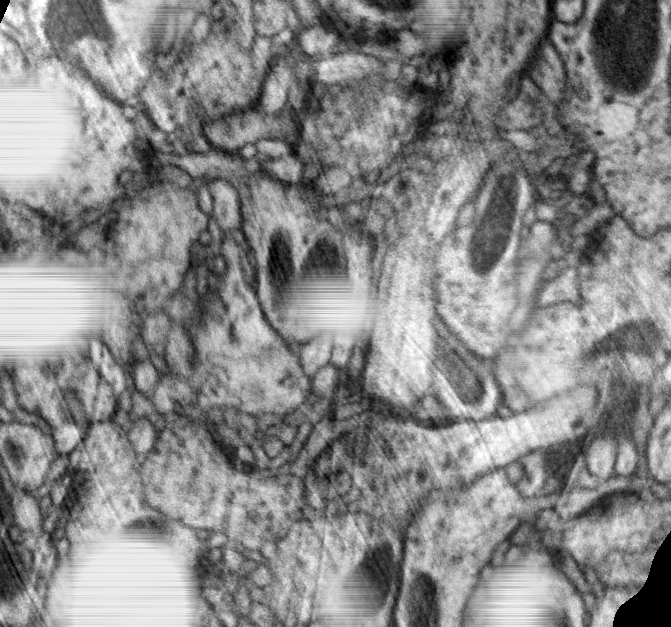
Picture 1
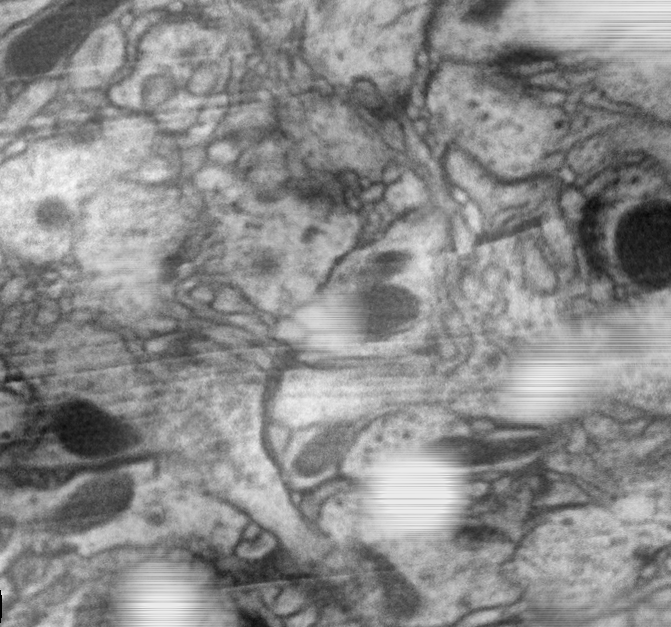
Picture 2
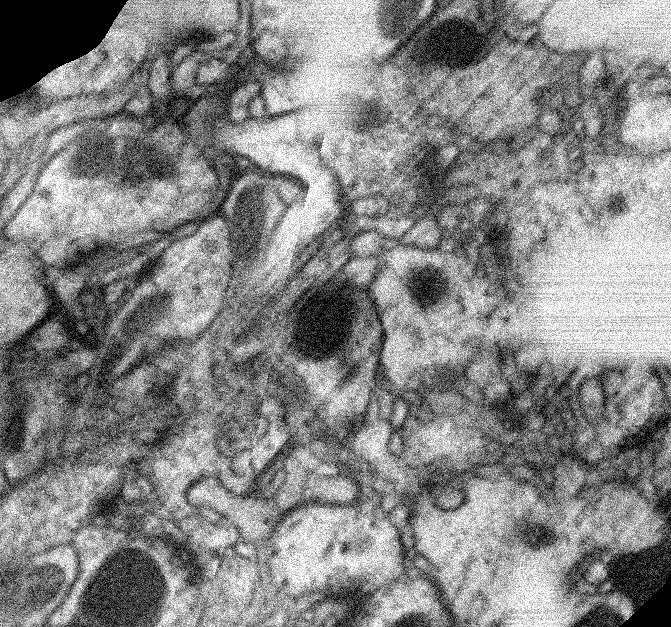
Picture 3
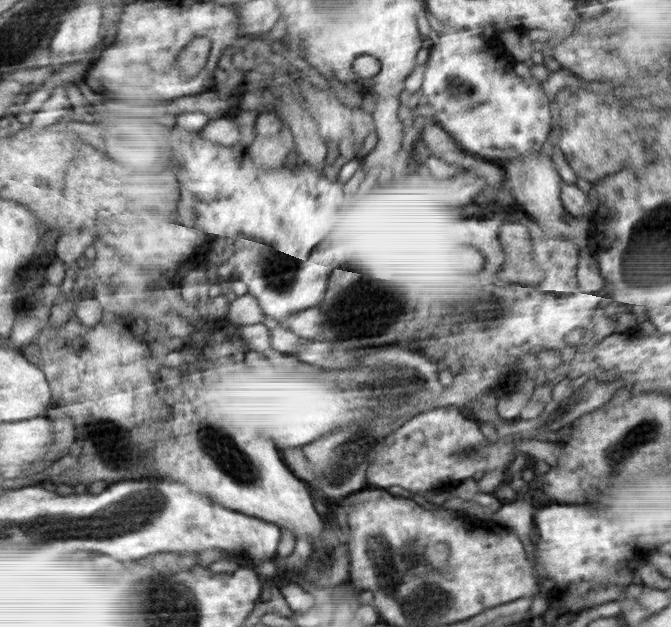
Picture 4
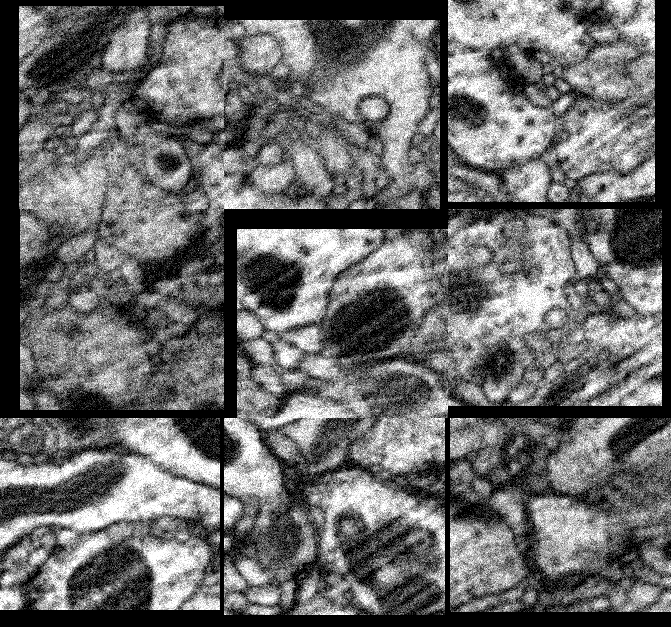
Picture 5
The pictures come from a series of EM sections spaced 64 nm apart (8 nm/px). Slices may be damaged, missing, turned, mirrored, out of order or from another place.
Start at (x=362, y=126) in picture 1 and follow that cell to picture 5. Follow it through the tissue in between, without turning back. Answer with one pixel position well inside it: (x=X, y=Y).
(x=475, y=309)

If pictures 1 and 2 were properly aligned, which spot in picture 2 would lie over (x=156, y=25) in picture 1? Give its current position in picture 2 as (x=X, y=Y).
(x=531, y=52)

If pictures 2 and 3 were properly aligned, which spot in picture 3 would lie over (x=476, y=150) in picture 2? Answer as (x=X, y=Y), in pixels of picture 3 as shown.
(x=334, y=516)

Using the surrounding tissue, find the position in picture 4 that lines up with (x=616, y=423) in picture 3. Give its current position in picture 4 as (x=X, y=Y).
(x=187, y=25)

